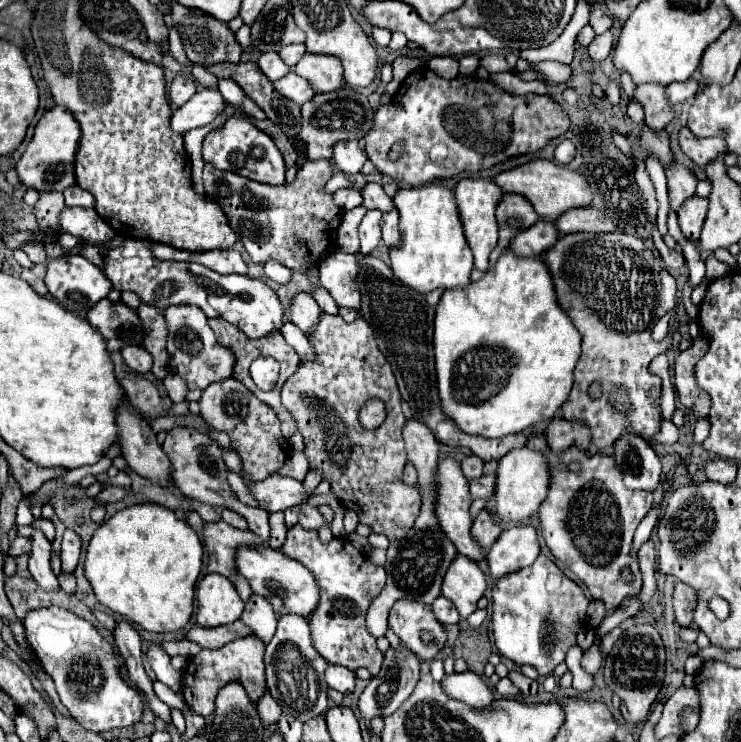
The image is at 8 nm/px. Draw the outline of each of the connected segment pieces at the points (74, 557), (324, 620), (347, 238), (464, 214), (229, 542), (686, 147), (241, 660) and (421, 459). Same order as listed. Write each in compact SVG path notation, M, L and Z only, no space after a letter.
M65 530L63 540L61 540L61 568L63 572L73 572L79 560L79 550L81 550L81 540L73 530Z
M295 524L287 530L281 552L309 568L317 580L319 604L307 618L315 650L329 664L341 664L351 672L357 668L367 668L371 674L377 674L381 670L383 654L377 650L375 638L367 632L363 616L367 604L371 604L371 600L383 590L387 578L385 570L373 564L363 552L353 548L347 538L333 538L329 544L321 544L317 532L305 530L301 524Z
M353 208L349 212L343 214L343 220L337 228L337 250L347 252L347 254L355 254L359 250L359 236L357 236L357 228L365 216L365 208Z
M465 178L465 180L459 180L455 186L455 202L457 202L459 218L461 218L461 224L465 230L465 238L475 256L475 268L481 272L485 272L489 268L489 254L497 246L495 206L501 200L501 196L503 196L501 188L493 180L485 180L485 178L475 178L475 180Z
M225 520L219 522L205 522L203 526L203 546L207 552L207 572L215 572L227 576L233 586L237 588L243 602L251 598L249 584L235 572L235 560L233 550L239 544L263 544L261 538L257 538L251 530L237 530Z
M689 128L679 130L679 146L681 150L703 168L709 160L713 160L717 154L725 152L725 144L721 140L707 140L707 138L695 138Z
M245 636L237 638L217 650L201 650L197 656L193 656L191 668L193 668L193 680L195 682L183 682L183 698L187 706L201 714L201 716L211 716L215 710L215 696L217 692L229 684L229 682L239 682L251 696L251 700L259 700L261 694L265 692L265 664L263 664L263 652L265 646L259 638L255 636Z
M409 418L403 426L403 440L407 458L417 468L419 484L427 484L427 480L431 480L431 468L435 468L435 460L439 460L437 438L429 426L421 424L417 418Z

